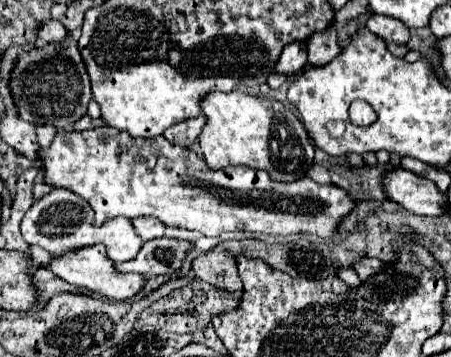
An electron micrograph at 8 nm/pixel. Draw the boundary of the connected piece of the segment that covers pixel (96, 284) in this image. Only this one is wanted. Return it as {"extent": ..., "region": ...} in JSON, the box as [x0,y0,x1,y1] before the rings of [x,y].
{"extent":[46,245,144,301],"region":[[[90,245],[90,247],[74,249],[70,253],[54,255],[46,267],[54,275],[58,275],[60,279],[64,279],[68,283],[74,283],[78,287],[88,287],[92,293],[98,293],[98,295],[104,295],[104,297],[112,297],[112,299],[118,299],[118,301],[124,301],[124,299],[136,295],[140,291],[140,287],[144,285],[144,277],[142,275],[118,273],[114,269],[114,263],[106,257],[106,249],[102,245]]]}

